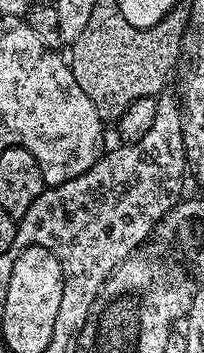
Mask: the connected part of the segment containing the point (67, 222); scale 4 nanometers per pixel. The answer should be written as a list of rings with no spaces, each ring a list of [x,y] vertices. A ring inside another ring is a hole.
[[[168,93],[161,94],[156,99],[154,125],[150,125],[150,133],[146,133],[142,141],[117,146],[117,151],[105,150],[96,164],[86,169],[86,173],[76,179],[59,183],[56,187],[45,186],[42,194],[36,198],[35,210],[40,211],[40,215],[29,213],[18,220],[17,244],[25,247],[44,246],[61,262],[64,278],[64,319],[57,319],[59,323],[76,323],[76,327],[84,327],[90,309],[110,273],[114,273],[117,265],[139,248],[136,246],[148,234],[151,236],[155,232],[156,224],[163,219],[166,212],[180,202],[180,190],[184,187],[184,179],[186,180],[183,124],[181,104],[177,100],[175,103]]]

